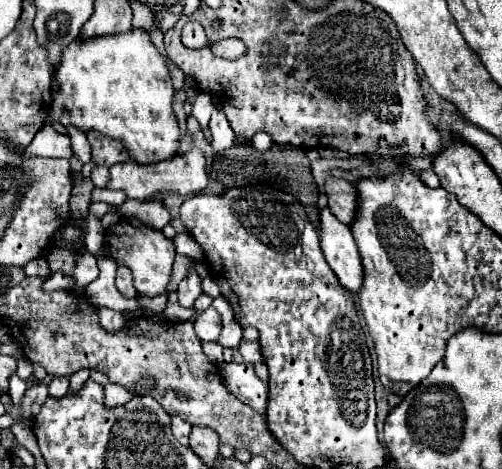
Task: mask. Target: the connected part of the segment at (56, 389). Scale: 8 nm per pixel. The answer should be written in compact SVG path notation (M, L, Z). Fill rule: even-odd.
M68 377L66 379L52 379L50 381L50 385L48 385L48 393L50 393L50 397L54 397L54 399L60 399L60 397L64 397L66 393L68 393Z

